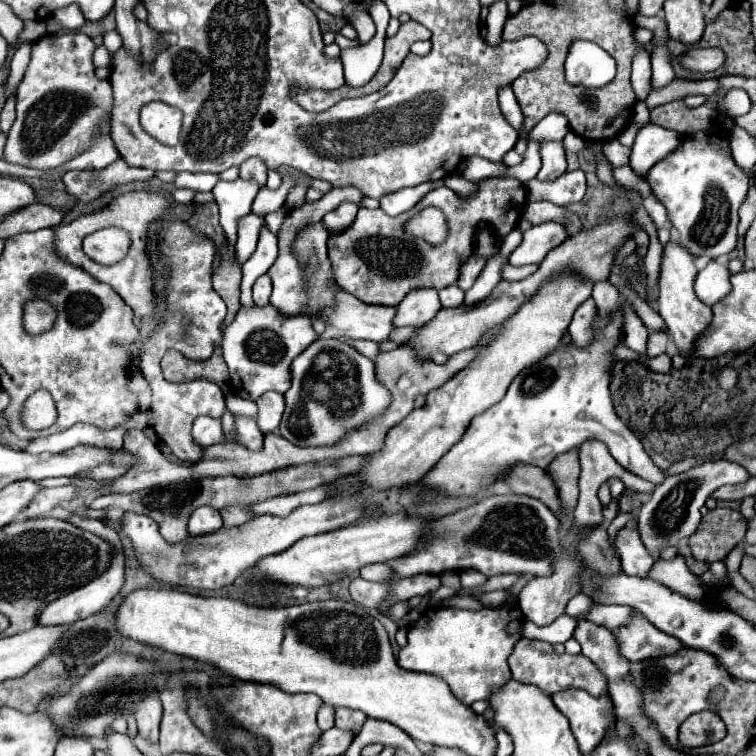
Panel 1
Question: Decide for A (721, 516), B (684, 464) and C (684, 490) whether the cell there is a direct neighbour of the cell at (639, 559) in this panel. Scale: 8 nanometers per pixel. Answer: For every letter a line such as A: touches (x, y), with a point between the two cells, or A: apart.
A: apart
B: apart
C: touches (642, 542)

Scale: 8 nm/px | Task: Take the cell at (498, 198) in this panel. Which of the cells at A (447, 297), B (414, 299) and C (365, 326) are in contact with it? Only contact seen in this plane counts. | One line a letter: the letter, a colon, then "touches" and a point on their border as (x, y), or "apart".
A: touches (447, 285)
B: touches (417, 287)
C: touches (367, 303)

